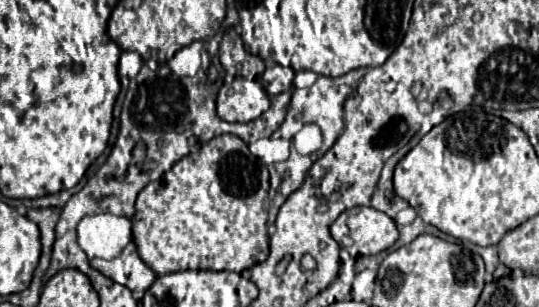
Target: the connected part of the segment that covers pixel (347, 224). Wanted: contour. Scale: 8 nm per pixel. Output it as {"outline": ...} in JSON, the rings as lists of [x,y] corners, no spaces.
{"outline":[[[372,206],[344,210],[330,226],[330,232],[338,244],[348,236],[358,254],[378,254],[398,240],[396,222]]]}

